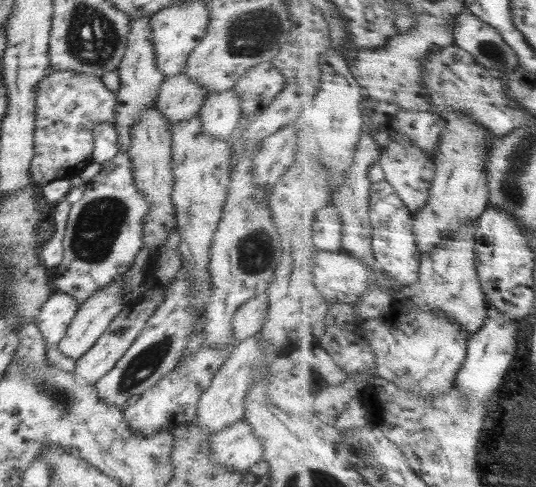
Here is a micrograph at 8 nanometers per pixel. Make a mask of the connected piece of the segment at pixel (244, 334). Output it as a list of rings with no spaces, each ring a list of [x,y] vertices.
[[[264,292],[245,301],[234,312],[231,327],[238,343],[258,335],[267,316],[268,304],[268,296]]]

